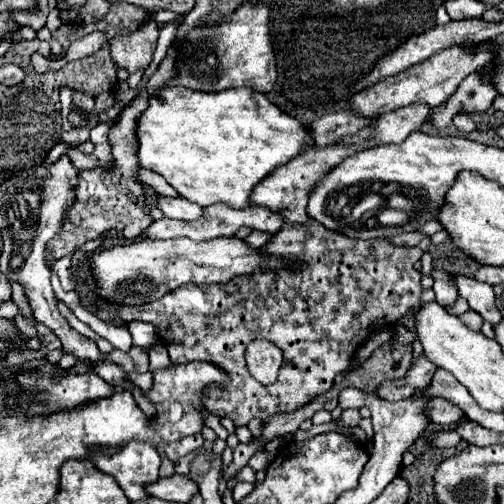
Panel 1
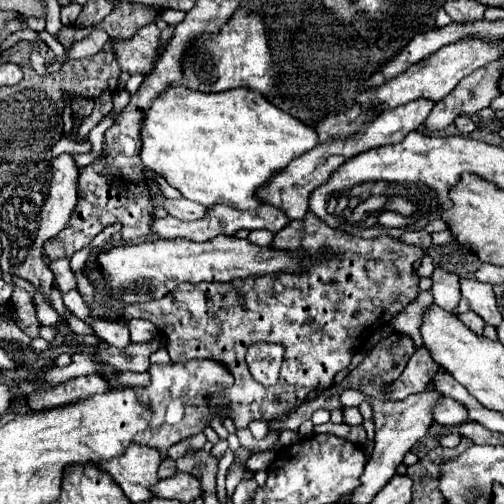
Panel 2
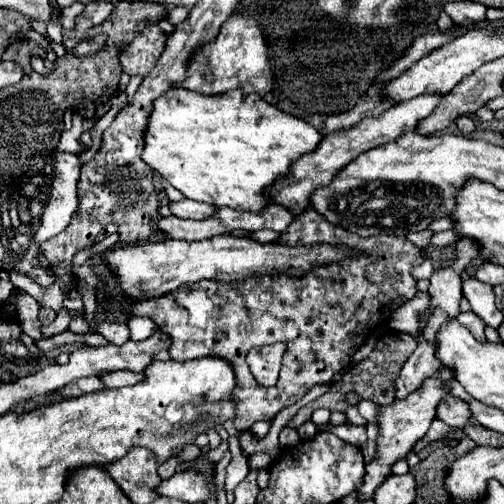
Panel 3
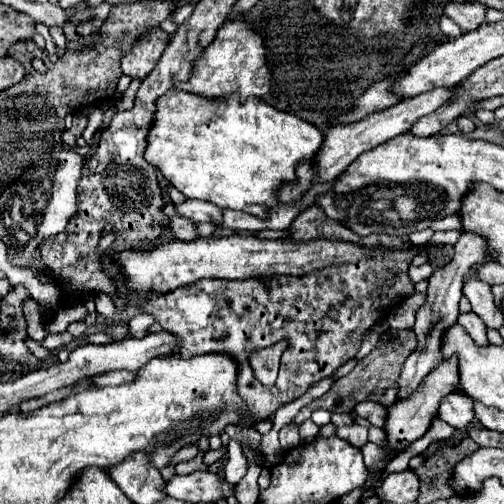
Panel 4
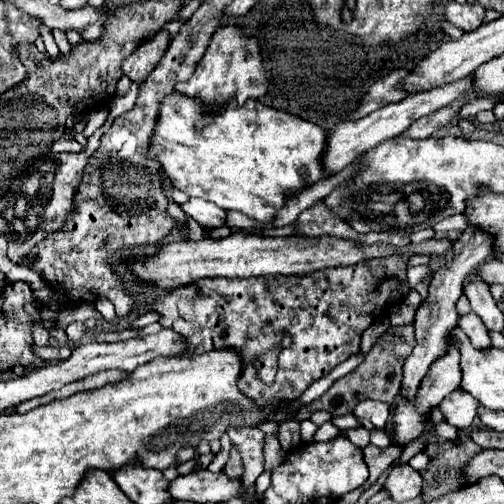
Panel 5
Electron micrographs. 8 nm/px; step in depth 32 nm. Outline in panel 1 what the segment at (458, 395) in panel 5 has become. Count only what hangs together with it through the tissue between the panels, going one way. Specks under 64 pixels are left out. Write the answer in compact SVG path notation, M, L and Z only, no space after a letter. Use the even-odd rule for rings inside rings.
M430 400L426 406L426 416L432 424L448 428L452 424L458 424L464 418L464 412L448 400Z

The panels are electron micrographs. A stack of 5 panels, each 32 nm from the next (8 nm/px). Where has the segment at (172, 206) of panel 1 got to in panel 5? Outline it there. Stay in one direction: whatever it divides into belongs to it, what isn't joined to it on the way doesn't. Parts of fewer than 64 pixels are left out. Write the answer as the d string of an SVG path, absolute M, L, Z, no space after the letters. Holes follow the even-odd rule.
M190 198L186 204L180 206L184 210L186 216L194 218L198 224L204 224L204 226L224 226L224 220L226 220L226 210L218 208L216 204L212 202L206 202L206 200L200 200L200 198Z

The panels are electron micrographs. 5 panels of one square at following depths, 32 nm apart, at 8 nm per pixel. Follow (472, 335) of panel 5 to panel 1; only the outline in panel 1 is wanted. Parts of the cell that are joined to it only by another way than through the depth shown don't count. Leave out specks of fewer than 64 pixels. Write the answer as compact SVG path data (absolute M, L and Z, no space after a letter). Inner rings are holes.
M468 310L468 312L464 312L464 314L460 314L458 316L470 330L480 330L480 324L482 324L482 318L478 316L478 312L472 312L472 310Z

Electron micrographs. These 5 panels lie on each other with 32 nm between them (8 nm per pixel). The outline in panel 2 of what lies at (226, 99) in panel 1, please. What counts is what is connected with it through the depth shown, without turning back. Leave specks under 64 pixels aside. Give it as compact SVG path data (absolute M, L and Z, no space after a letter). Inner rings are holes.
M170 86L164 90L148 108L140 128L142 164L166 178L166 182L176 188L184 198L212 206L226 204L236 210L258 208L256 188L262 186L276 172L284 170L290 160L304 154L304 150L312 150L318 144L318 136L314 128L302 124L290 114L282 112L274 104L270 104L260 92L250 88L234 88L218 94L202 94L188 90L184 86Z

